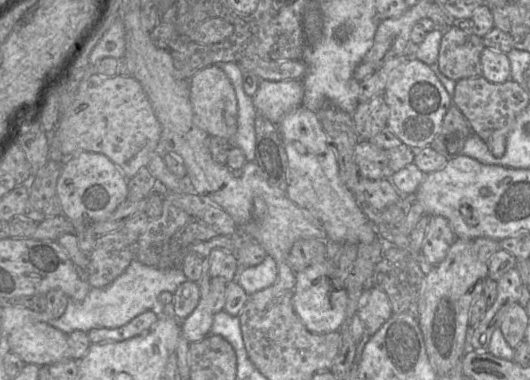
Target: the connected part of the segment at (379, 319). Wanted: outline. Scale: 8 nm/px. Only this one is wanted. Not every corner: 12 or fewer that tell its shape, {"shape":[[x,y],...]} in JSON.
{"shape":[[376,287],[356,313],[370,336],[392,314],[388,296]]}

